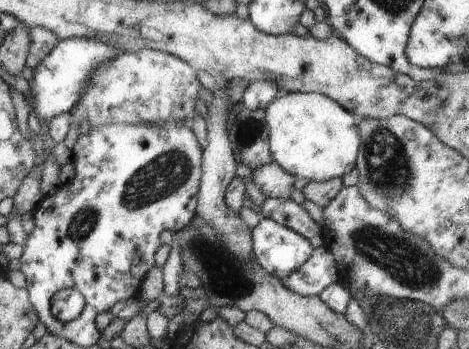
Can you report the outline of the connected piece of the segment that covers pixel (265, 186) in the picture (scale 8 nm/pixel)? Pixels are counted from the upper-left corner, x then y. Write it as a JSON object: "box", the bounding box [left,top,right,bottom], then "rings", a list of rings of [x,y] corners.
{"box":[251,160,296,199],"rings":[[[273,160],[262,168],[252,170],[251,181],[255,190],[260,191],[267,198],[290,199],[295,189],[296,177],[284,172],[284,169]]]}

